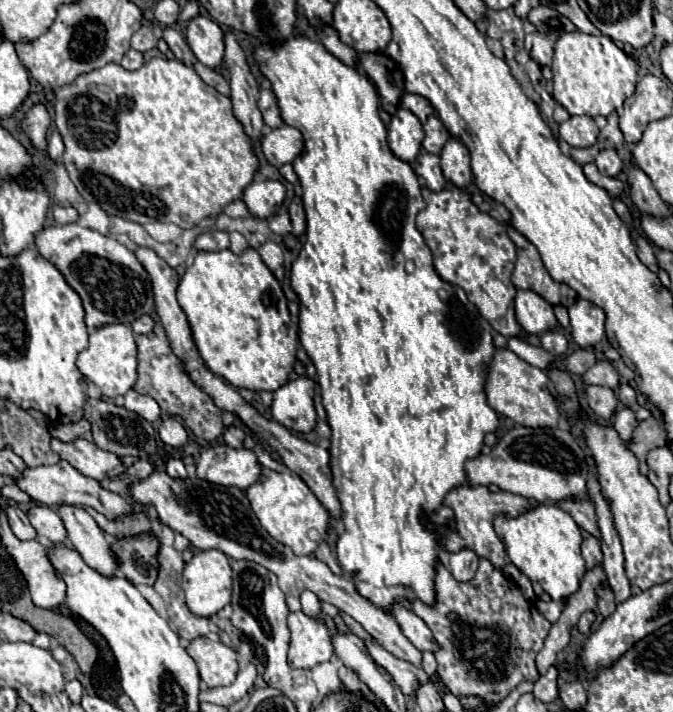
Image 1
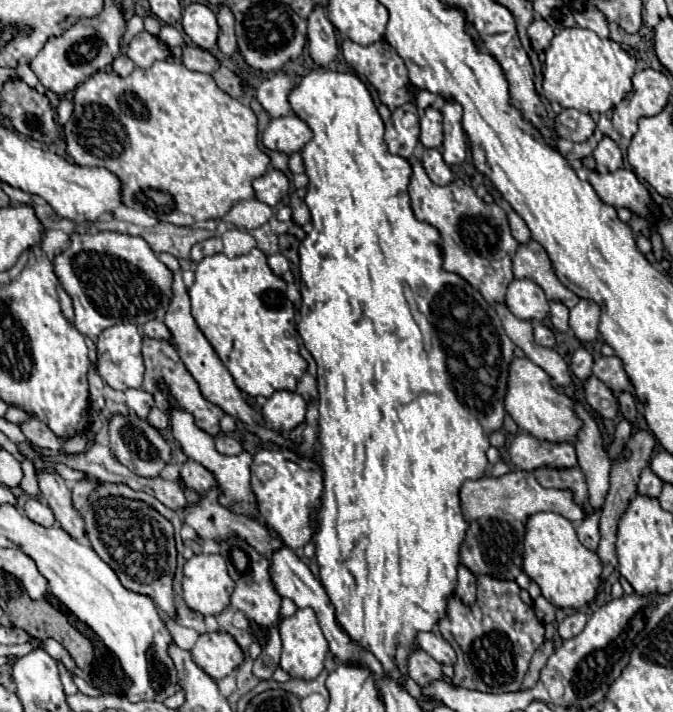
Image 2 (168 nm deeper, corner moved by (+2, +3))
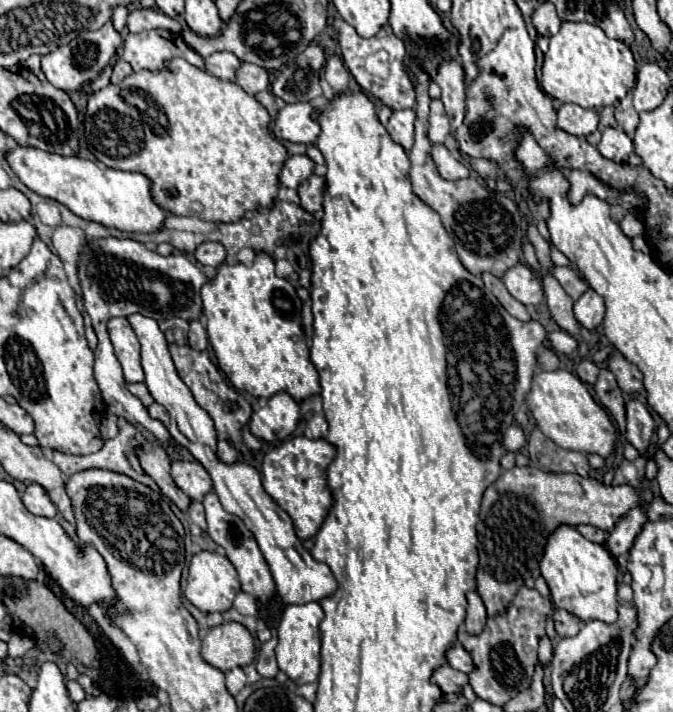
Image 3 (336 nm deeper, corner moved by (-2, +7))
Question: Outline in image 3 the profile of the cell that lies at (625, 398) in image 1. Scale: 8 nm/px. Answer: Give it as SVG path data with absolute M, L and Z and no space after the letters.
M636 399L626 403L626 441L630 441L642 455L646 455L652 431L654 431L654 419L650 411Z

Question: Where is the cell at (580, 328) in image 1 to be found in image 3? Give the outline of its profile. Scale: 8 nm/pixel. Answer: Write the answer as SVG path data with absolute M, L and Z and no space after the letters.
M588 289L574 303L574 317L576 317L576 321L582 327L594 331L602 323L602 319L604 319L604 299L596 291Z

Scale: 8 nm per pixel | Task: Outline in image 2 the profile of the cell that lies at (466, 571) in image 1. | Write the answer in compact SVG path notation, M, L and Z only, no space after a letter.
M458 567L458 587L456 587L456 597L466 603L474 605L476 603L476 577L464 567Z

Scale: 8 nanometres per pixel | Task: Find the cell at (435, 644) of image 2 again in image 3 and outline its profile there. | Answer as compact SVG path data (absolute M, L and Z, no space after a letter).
M452 645L452 647L446 651L446 661L448 661L454 669L458 669L458 671L462 671L462 673L470 673L470 671L474 669L472 659L470 659L468 651L466 651L462 645Z

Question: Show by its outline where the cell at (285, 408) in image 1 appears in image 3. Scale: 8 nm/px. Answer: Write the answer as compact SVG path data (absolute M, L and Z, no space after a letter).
M280 391L268 399L264 407L254 411L250 431L264 441L288 439L300 419L300 405L294 397Z

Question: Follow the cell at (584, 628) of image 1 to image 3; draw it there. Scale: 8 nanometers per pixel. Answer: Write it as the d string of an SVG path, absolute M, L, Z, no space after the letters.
M556 609L552 617L554 617L554 623L556 623L556 633L560 637L574 637L574 635L578 635L580 625L582 625L582 621L578 617L574 617L572 613L568 613L564 609Z

